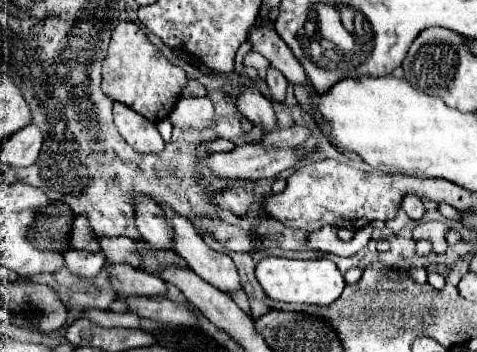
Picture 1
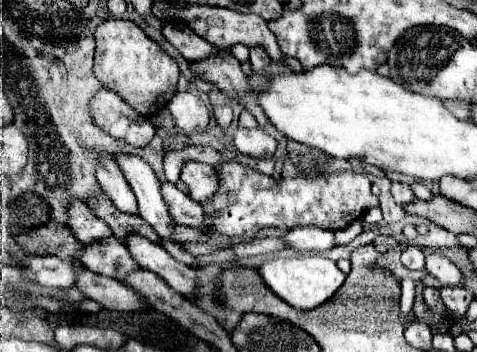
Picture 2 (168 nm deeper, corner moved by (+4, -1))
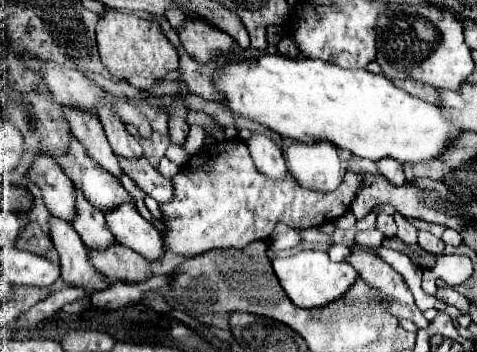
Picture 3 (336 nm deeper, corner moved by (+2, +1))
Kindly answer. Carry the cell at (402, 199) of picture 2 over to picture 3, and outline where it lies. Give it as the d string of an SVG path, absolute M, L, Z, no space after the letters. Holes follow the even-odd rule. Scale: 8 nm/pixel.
M383 158L377 162L379 172L395 186L403 186L405 184L405 174L403 174L403 166L391 158Z

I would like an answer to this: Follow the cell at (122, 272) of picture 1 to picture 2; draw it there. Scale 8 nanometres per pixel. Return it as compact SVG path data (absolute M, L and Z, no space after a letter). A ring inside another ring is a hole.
M117 236L85 244L79 260L91 272L97 272L115 280L123 280L127 274L139 270L137 262L133 262L129 250Z

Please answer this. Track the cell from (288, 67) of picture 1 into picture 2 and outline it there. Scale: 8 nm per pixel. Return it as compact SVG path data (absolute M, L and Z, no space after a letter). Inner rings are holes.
M153 2L151 14L155 18L159 18L161 22L171 22L171 20L185 22L197 36L201 36L203 40L207 40L215 48L225 50L225 48L231 48L235 44L245 44L249 48L263 46L273 60L281 62L283 52L279 50L273 32L267 28L267 22L257 14L241 14L241 12L235 12L235 10L227 10L227 8L219 8L219 6L207 6L207 4L177 6L177 4L169 4L169 2Z

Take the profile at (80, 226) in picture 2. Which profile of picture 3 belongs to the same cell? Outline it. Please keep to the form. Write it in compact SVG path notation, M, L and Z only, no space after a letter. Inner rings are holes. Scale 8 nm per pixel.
M39 156L29 170L31 180L41 188L49 212L65 222L73 222L77 216L75 208L75 186L49 156Z

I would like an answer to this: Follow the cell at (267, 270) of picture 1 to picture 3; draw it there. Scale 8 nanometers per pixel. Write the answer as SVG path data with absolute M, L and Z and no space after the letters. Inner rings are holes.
M303 250L289 258L275 258L273 270L279 278L279 284L291 298L291 302L297 304L299 308L325 306L331 300L341 298L343 292L347 292L349 286L357 280L357 272L355 268L351 268L351 264L335 264L331 262L327 252L319 252L319 250Z

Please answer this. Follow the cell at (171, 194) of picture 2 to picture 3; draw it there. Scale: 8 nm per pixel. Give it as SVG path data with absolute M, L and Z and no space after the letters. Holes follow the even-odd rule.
M119 158L119 164L123 168L123 172L135 180L135 184L139 188L143 188L143 192L147 192L147 196L155 198L159 204L167 204L169 200L173 200L173 184L169 178L163 178L157 168L153 168L147 160L123 160Z

